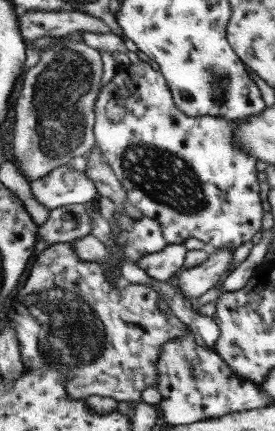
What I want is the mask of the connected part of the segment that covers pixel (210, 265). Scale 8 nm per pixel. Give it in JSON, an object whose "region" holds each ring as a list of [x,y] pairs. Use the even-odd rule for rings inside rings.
{"region":[[[232,248],[212,249],[212,254],[193,269],[179,272],[179,287],[187,299],[196,299],[208,290],[221,284],[225,274],[231,271],[234,250]]]}

